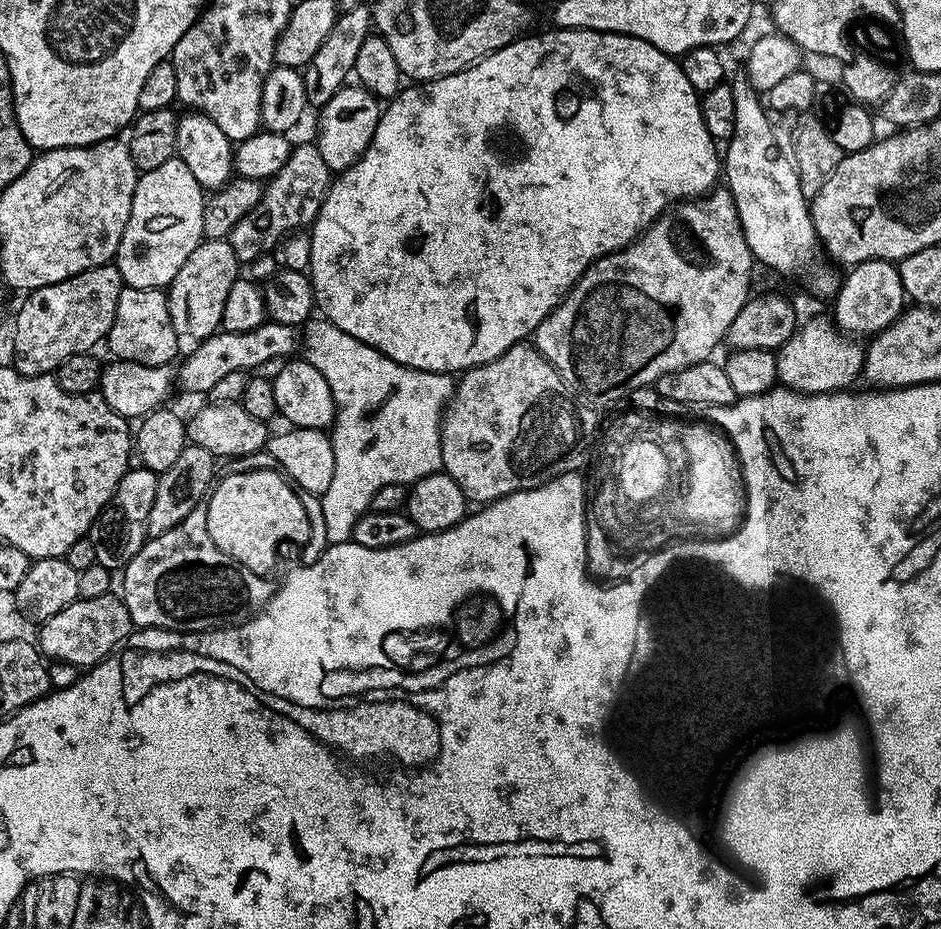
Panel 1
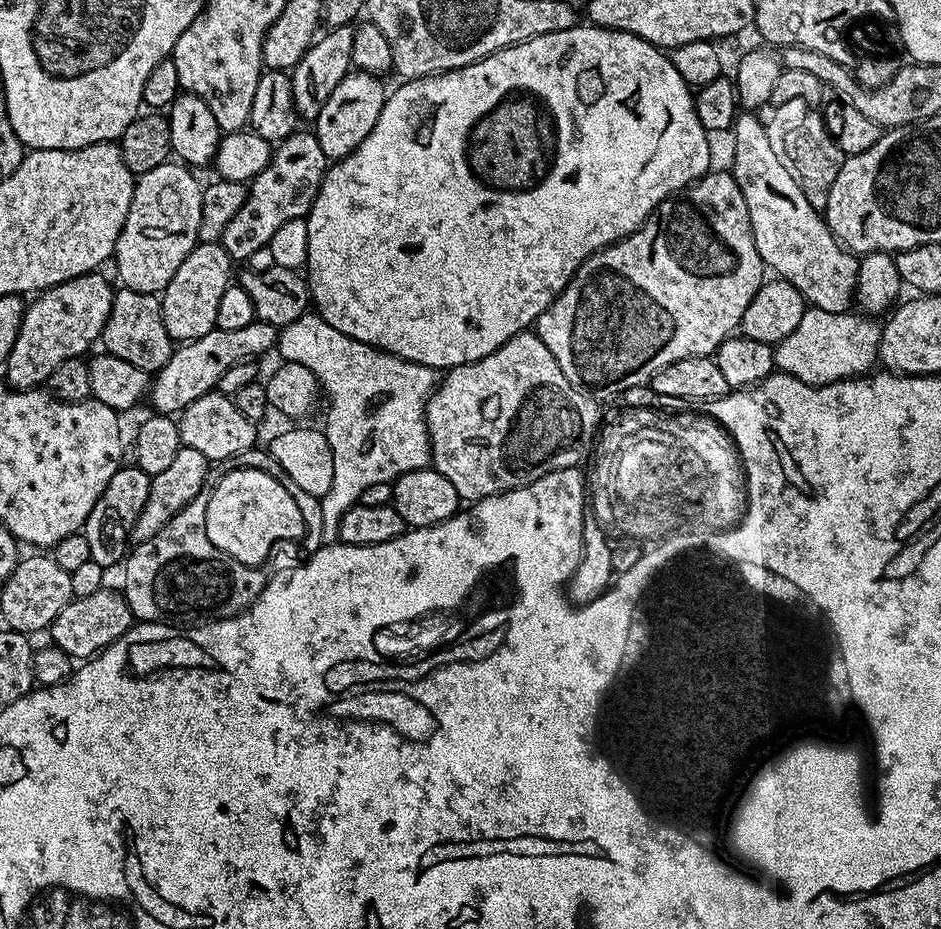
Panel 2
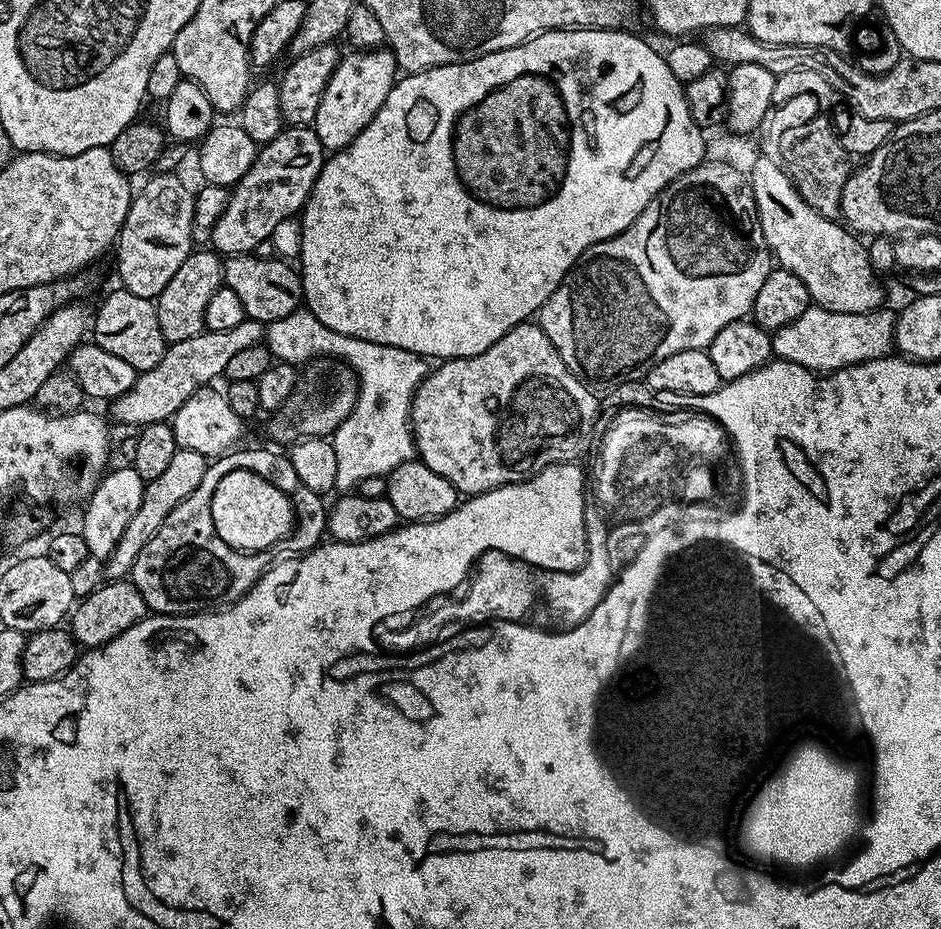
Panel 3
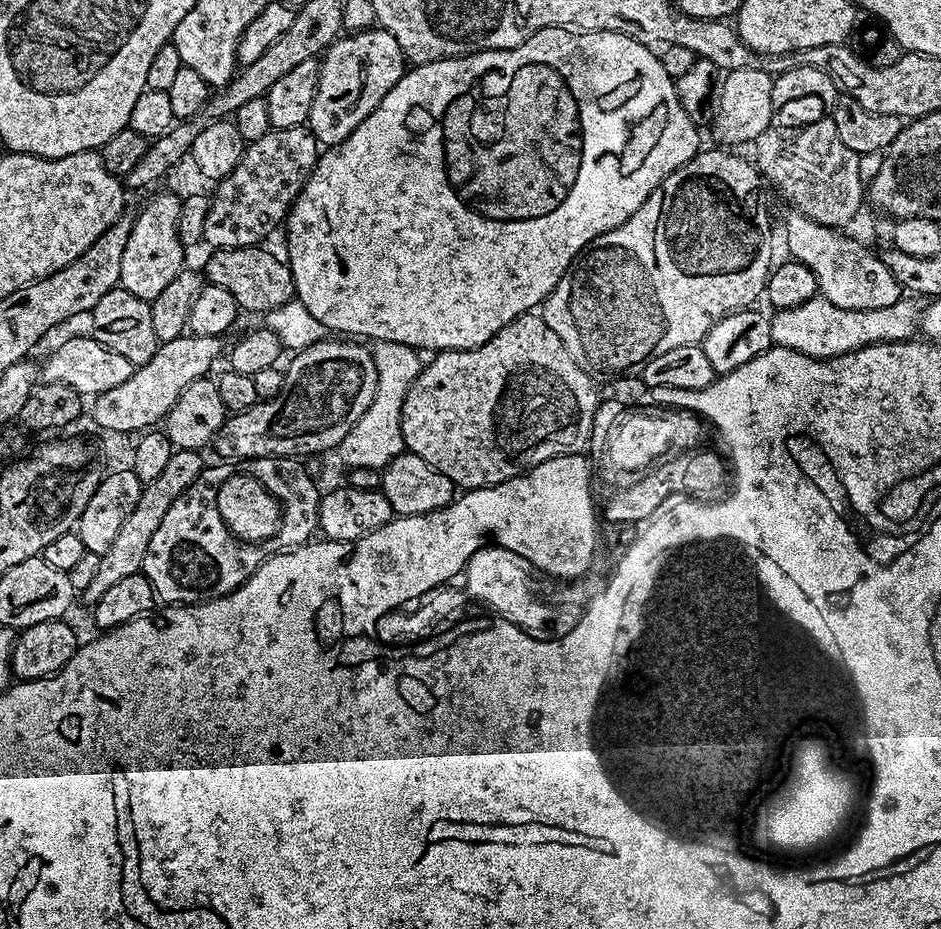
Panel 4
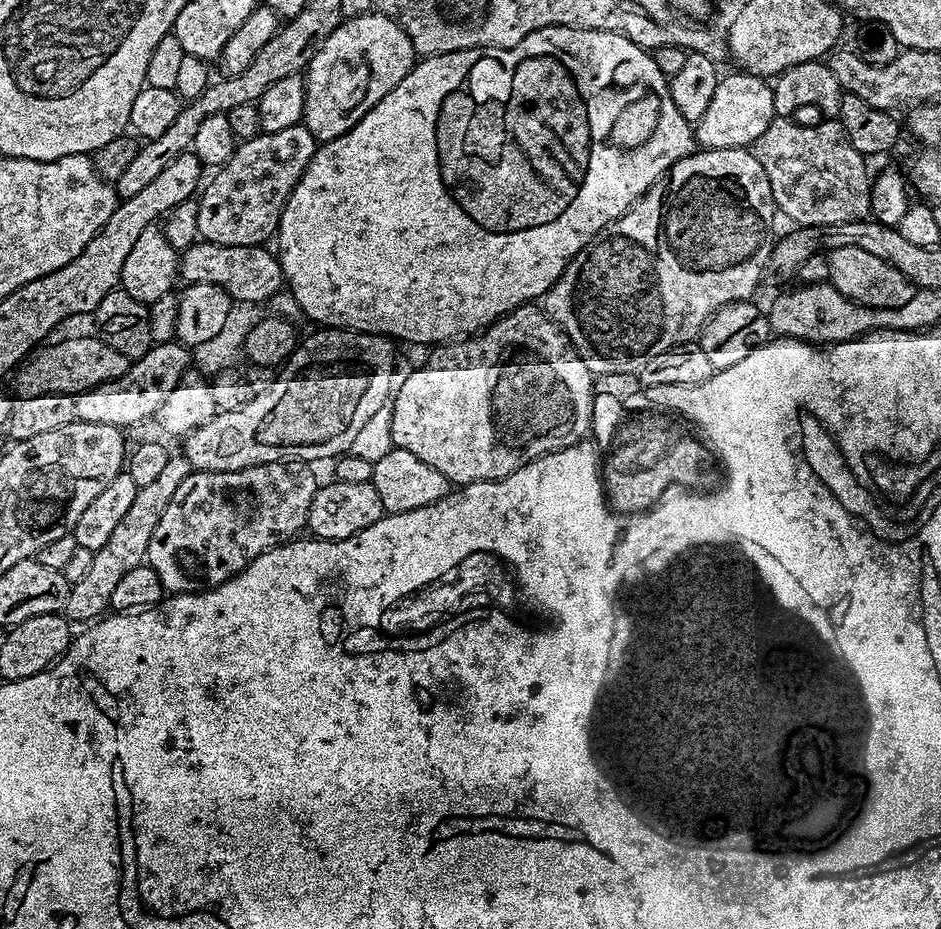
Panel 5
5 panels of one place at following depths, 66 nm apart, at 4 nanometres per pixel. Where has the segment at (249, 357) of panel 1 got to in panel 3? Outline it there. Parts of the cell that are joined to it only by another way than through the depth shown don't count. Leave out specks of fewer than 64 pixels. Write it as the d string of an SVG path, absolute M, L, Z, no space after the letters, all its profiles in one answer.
M245 318L225 332L199 332L194 338L186 338L186 342L168 344L162 354L162 362L154 366L154 370L146 370L136 377L136 385L126 394L111 401L111 419L120 424L163 424L171 421L173 414L200 388L207 388L216 379L221 379L226 370L226 362L238 354L238 350L246 350L246 346L254 346L265 339L265 325L256 320Z

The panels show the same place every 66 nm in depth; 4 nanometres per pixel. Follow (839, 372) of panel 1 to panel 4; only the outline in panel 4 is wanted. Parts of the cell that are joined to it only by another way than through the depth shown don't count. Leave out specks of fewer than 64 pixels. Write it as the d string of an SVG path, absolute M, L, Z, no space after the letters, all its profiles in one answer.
M817 294L801 305L779 309L771 317L772 343L778 348L798 350L819 360L829 360L847 352L857 352L871 344L887 344L890 340L910 340L917 335L925 301L920 298L901 298L886 310L842 310Z

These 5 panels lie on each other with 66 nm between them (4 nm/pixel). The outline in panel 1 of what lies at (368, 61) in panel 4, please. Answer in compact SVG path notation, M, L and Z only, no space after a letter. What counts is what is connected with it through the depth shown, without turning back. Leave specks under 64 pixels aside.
M345 86L319 109L320 129L316 132L314 143L322 154L329 173L339 174L346 171L370 146L374 138L374 130L380 121L382 104L367 89L361 86Z

